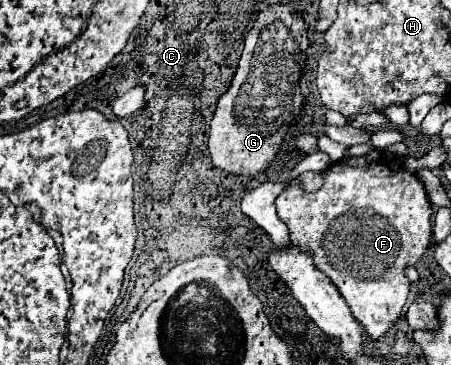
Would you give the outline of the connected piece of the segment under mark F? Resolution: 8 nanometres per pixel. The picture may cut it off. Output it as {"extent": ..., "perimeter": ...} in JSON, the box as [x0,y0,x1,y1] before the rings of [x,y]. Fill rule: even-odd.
{"extent":[275,149,433,339],"perimeter":[[[371,149],[367,155],[347,157],[329,165],[325,169],[325,183],[317,193],[305,193],[297,183],[279,195],[275,205],[279,219],[289,229],[291,243],[313,253],[317,269],[321,269],[339,289],[353,317],[373,339],[383,337],[399,317],[409,295],[405,267],[415,265],[415,261],[419,261],[429,245],[433,209],[427,199],[423,181],[415,173],[407,171],[399,157],[385,149]]]}

